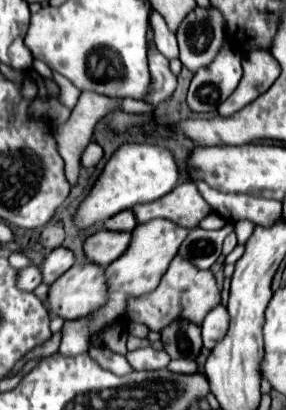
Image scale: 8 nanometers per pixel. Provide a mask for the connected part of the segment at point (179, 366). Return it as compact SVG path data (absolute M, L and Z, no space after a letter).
M181 357L171 360L167 368L173 373L192 374L198 371L198 363L188 357Z

